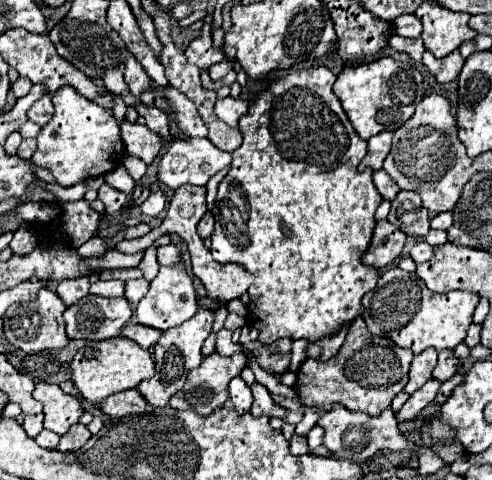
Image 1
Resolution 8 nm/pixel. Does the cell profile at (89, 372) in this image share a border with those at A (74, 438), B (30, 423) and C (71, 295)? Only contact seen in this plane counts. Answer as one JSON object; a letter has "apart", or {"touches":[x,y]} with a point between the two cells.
{"A":"apart","B":"apart","C":"apart"}

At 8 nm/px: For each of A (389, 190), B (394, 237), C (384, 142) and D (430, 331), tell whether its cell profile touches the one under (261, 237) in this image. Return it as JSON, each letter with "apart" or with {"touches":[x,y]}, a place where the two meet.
{"A":{"touches":[375,186]},"B":{"touches":[367,248]},"C":{"touches":[362,159]},"D":{"touches":[366,293]}}

